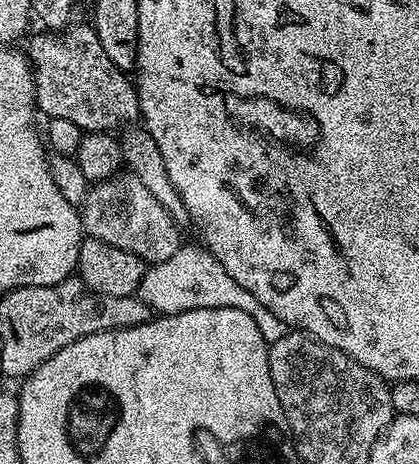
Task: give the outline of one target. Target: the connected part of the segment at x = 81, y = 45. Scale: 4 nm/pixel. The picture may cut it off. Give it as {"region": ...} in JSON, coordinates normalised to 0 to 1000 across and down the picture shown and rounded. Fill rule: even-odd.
{"region":[[[167,52],[146,69],[98,69],[72,91],[67,123],[81,147],[81,183],[86,188],[86,228],[110,244],[112,256],[141,254],[172,259],[172,267],[191,267],[198,284],[248,280],[279,282],[332,252],[329,196],[322,179],[305,170],[303,153],[267,138],[248,103],[239,97],[239,78],[229,78],[222,54],[179,56]]]}

